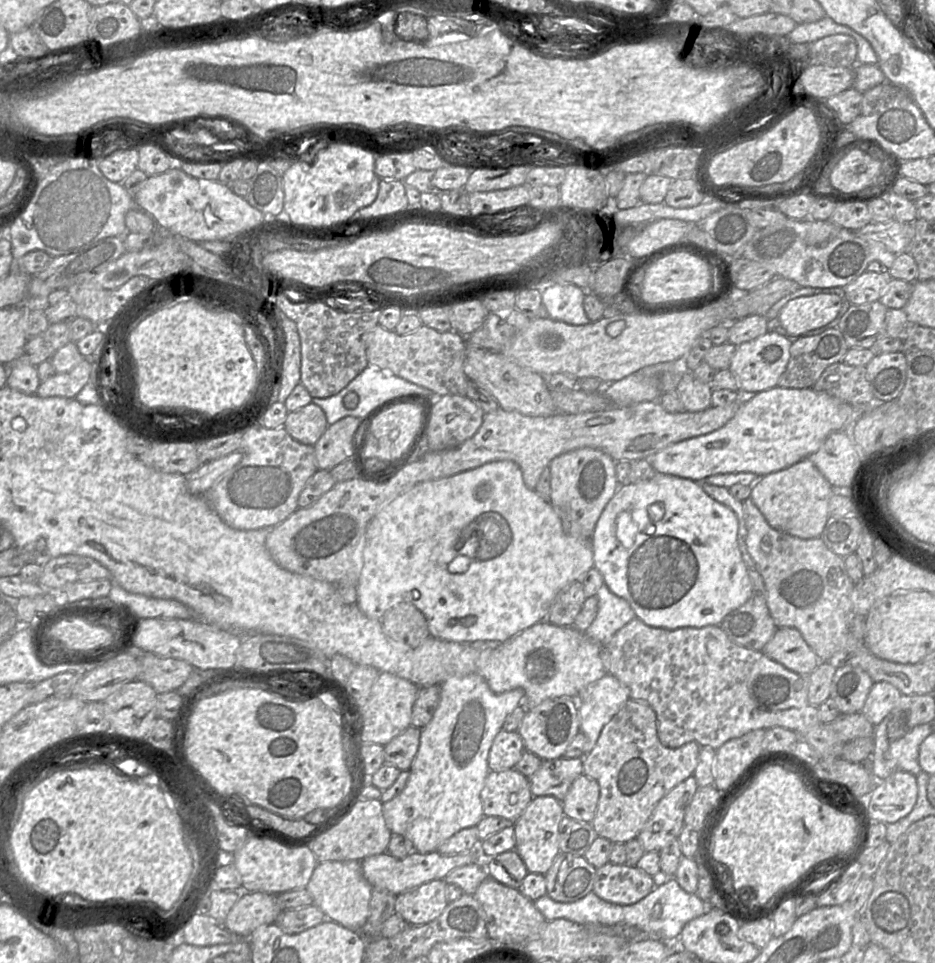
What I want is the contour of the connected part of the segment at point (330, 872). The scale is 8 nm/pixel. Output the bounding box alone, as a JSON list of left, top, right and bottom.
[306,861,373,931]

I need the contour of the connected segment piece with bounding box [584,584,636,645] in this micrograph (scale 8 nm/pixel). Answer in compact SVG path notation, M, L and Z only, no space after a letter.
M605 584L596 596L598 612L584 633L603 645L607 644L618 630L636 618L636 614L627 600L612 593Z

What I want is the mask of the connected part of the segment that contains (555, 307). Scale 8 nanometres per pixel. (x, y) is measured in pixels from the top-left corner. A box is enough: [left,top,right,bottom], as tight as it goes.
[542,284,588,325]

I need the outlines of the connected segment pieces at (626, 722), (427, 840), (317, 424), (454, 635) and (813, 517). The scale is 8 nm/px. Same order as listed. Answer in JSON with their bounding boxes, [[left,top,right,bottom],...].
[[583,699,701,843],[383,674,525,854],[284,402,328,445],[356,460,594,643],[750,458,834,539]]

